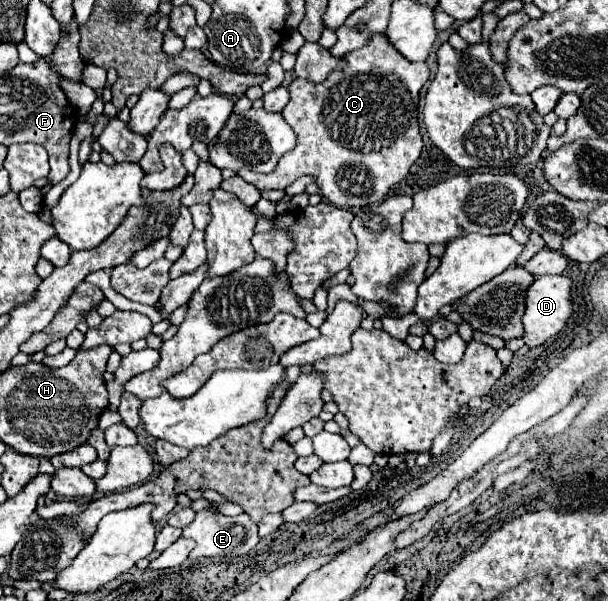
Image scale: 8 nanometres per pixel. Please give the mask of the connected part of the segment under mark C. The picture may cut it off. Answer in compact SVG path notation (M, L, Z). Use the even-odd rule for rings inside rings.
M384 34L374 36L366 48L354 50L348 54L348 66L342 72L332 72L322 84L306 84L306 80L292 80L288 86L290 102L284 106L282 116L296 132L298 144L294 150L286 152L274 172L270 174L254 174L246 168L240 168L236 174L242 176L246 182L254 184L260 190L272 188L288 188L300 176L314 176L316 184L320 186L322 196L326 196L338 208L342 206L368 206L380 202L386 192L398 184L416 162L422 152L422 134L418 130L418 92L428 80L428 66L414 64L402 60L390 44L386 44Z

